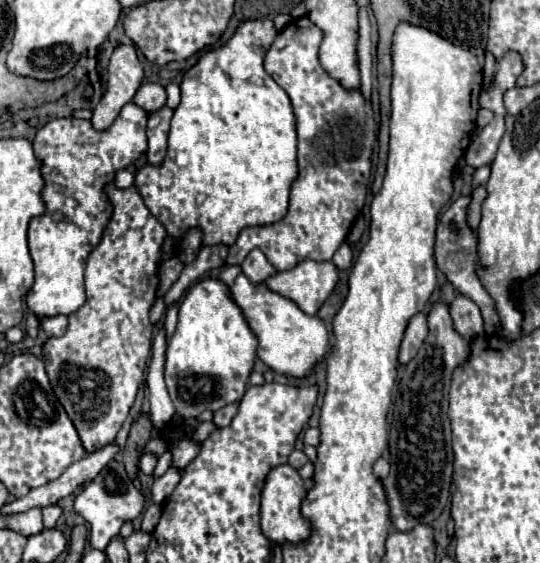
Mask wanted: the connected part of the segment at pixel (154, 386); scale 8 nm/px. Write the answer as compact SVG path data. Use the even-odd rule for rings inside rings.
M165 326L157 332L153 340L153 358L149 364L147 374L147 386L149 386L149 400L151 400L151 420L155 428L163 428L175 414L175 406L167 394L165 382L163 382L163 364L165 364L165 352L167 349L167 336Z

